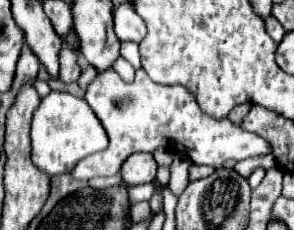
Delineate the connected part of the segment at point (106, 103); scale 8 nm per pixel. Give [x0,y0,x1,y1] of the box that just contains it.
[74,69,270,181]

